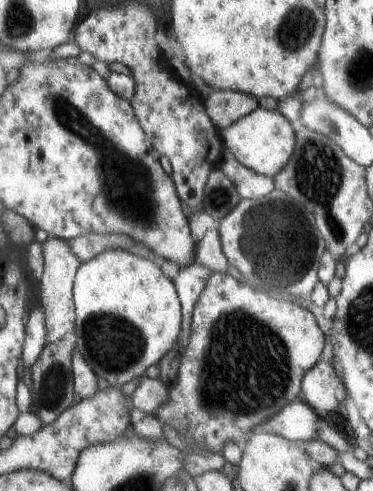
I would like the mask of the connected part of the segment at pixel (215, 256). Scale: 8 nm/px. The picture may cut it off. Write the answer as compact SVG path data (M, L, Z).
M208 229L204 238L195 244L193 262L207 268L212 274L228 274L229 262L222 252L216 229Z

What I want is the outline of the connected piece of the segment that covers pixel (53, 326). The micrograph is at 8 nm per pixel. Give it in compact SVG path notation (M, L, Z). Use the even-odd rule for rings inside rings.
M50 237L42 243L43 274L39 280L40 308L45 314L45 346L70 337L75 329L76 311L73 301L73 284L78 267L82 264L77 254L64 239Z

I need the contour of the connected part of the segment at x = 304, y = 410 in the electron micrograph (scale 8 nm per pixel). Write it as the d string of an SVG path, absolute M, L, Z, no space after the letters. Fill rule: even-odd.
M296 400L287 404L265 424L272 432L302 445L307 441L319 439L318 419L320 417L309 404Z

